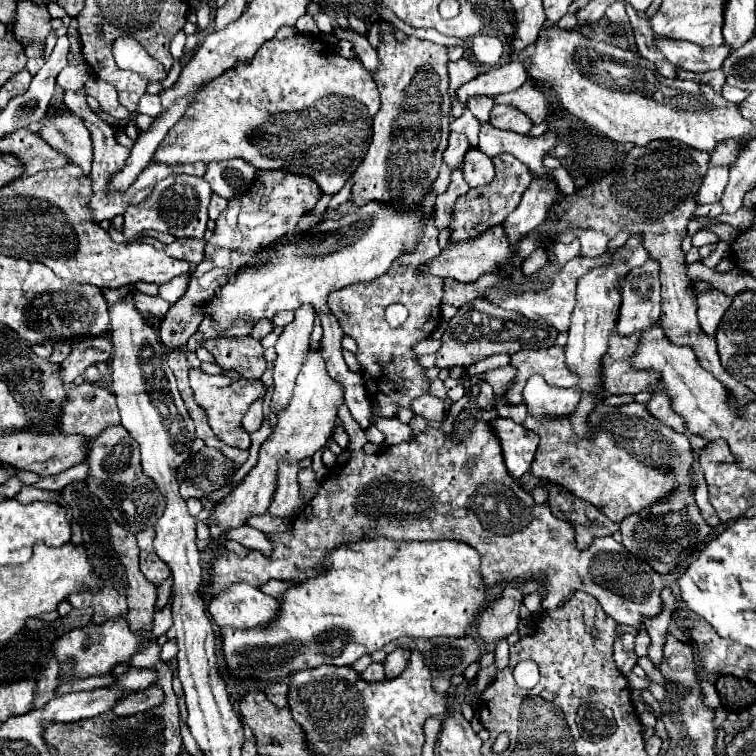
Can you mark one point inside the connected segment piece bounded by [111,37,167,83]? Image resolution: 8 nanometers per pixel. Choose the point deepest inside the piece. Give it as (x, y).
(129, 55)

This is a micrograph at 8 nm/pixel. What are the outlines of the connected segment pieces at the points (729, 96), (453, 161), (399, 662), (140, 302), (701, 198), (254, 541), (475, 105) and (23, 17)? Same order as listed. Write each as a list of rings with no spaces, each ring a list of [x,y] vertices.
[[[731,85],[722,86],[721,95],[727,101],[733,101],[733,103],[741,103],[747,95],[749,95],[749,91],[741,91],[741,89],[737,89],[737,87],[731,87]]]
[[[451,131],[451,135],[449,135],[449,145],[447,145],[445,155],[443,155],[443,157],[445,157],[445,163],[447,163],[451,169],[457,169],[459,165],[463,165],[463,155],[467,153],[467,149],[469,149],[467,137],[463,137],[463,135]]]
[[[395,649],[393,653],[389,653],[387,655],[387,659],[385,659],[385,675],[387,675],[387,679],[393,679],[393,677],[397,677],[399,673],[403,673],[405,671],[405,667],[407,667],[407,663],[409,663],[409,655],[411,655],[411,651],[409,649]]]
[[[135,291],[135,305],[141,313],[147,313],[151,317],[157,317],[157,319],[163,319],[167,309],[171,307],[167,301],[163,301],[161,297],[149,297],[149,295],[143,295],[139,291]]]
[[[709,167],[697,193],[697,203],[715,203],[721,199],[721,193],[725,189],[725,171],[725,167]]]
[[[243,525],[239,529],[231,529],[227,533],[227,537],[231,537],[233,541],[245,545],[247,549],[261,551],[265,557],[271,557],[271,553],[273,553],[273,541],[267,535],[263,535],[261,531],[249,527],[249,525]]]
[[[473,97],[467,101],[467,109],[479,119],[479,123],[487,123],[493,109],[493,101],[489,97]]]
[[[21,1],[17,5],[17,21],[13,23],[15,39],[27,47],[27,43],[45,43],[51,31],[51,15],[45,5],[33,5],[31,1]]]

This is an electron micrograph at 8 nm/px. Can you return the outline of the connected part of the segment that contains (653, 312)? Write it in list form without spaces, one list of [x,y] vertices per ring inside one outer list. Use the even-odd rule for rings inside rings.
[[[647,259],[641,267],[635,267],[627,273],[627,277],[621,283],[621,311],[617,321],[617,333],[619,335],[633,335],[635,331],[643,331],[653,327],[659,321],[661,315],[661,283],[659,283],[659,263],[655,259]]]

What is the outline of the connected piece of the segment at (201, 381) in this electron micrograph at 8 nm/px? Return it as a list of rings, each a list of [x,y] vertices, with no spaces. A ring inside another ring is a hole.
[[[191,369],[189,371],[189,383],[195,393],[195,403],[205,411],[209,427],[215,431],[215,435],[239,449],[249,449],[249,435],[245,429],[241,429],[241,419],[249,411],[251,403],[261,399],[265,395],[265,385],[261,379],[231,379],[227,375],[209,375],[201,369]]]

